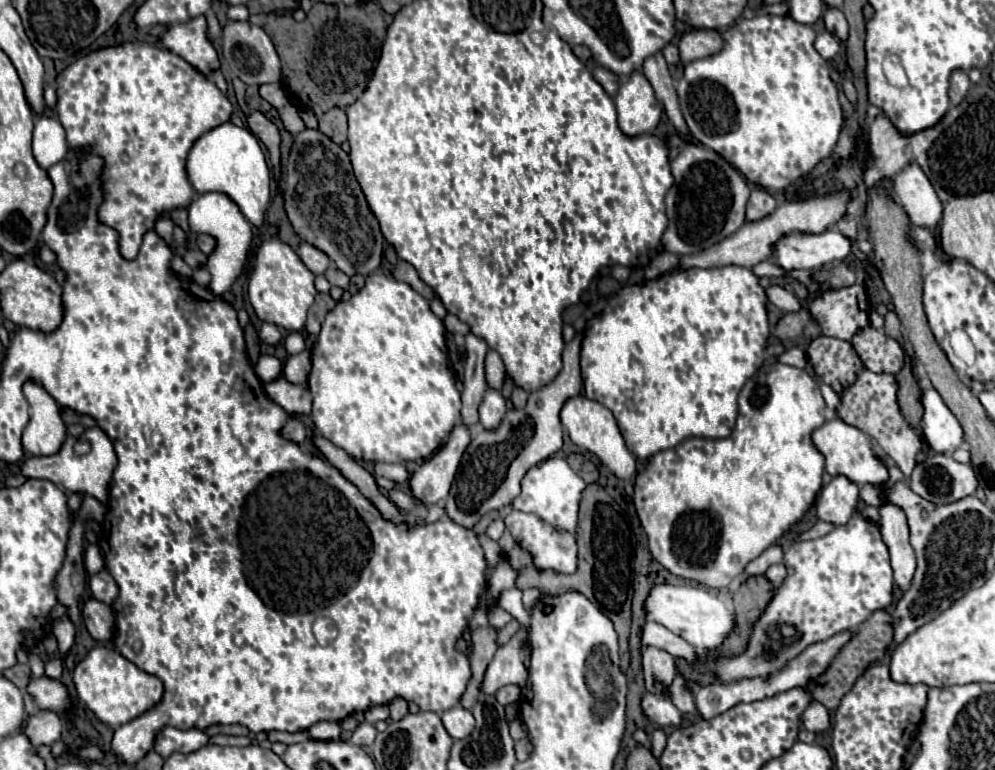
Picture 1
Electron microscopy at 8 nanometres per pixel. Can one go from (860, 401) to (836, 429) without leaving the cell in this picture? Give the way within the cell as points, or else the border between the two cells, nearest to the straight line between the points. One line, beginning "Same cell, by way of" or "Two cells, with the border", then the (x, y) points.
Two cells, with the border (836, 416), (842, 419), (844, 423), (858, 427), (866, 435), (869, 435), (875, 443), (877, 452), (890, 463)

